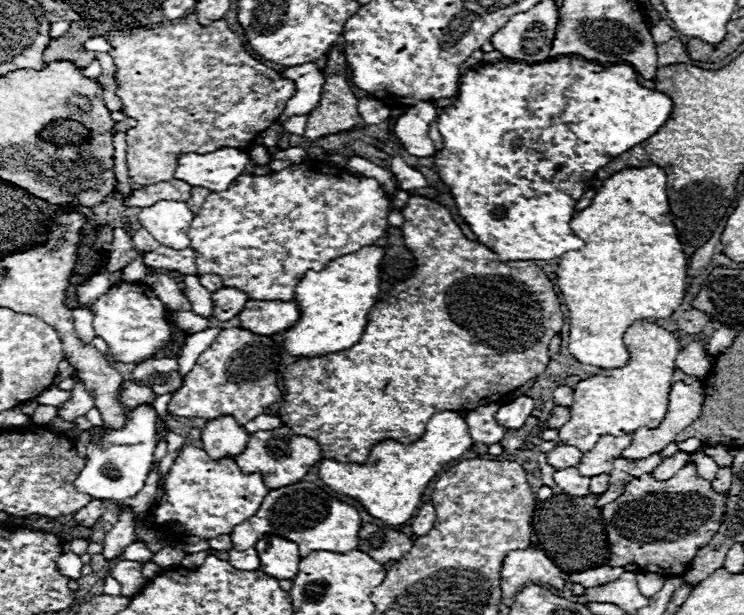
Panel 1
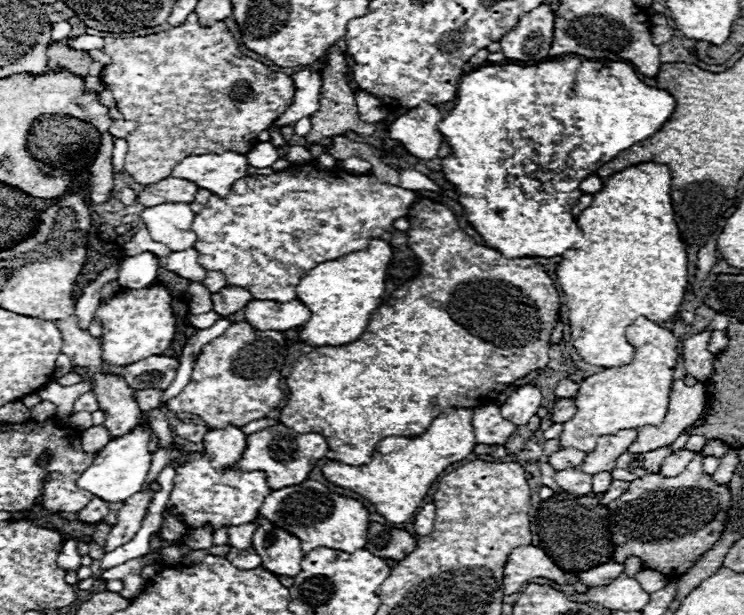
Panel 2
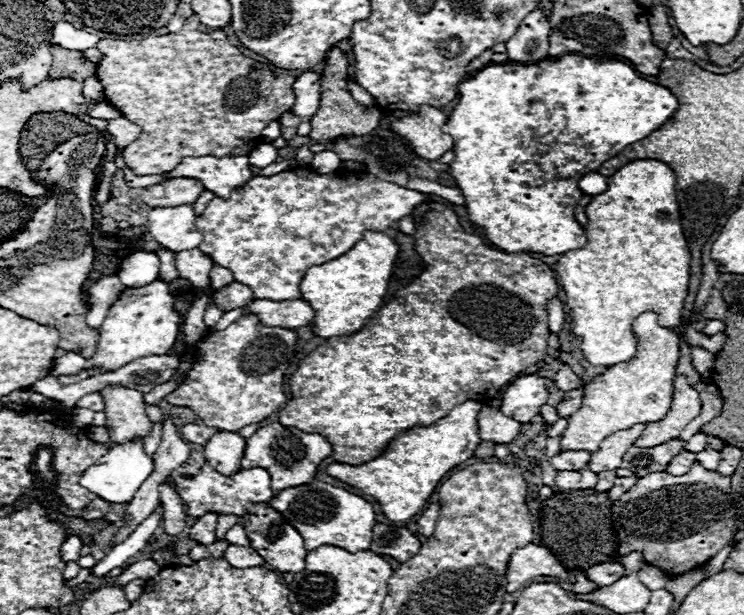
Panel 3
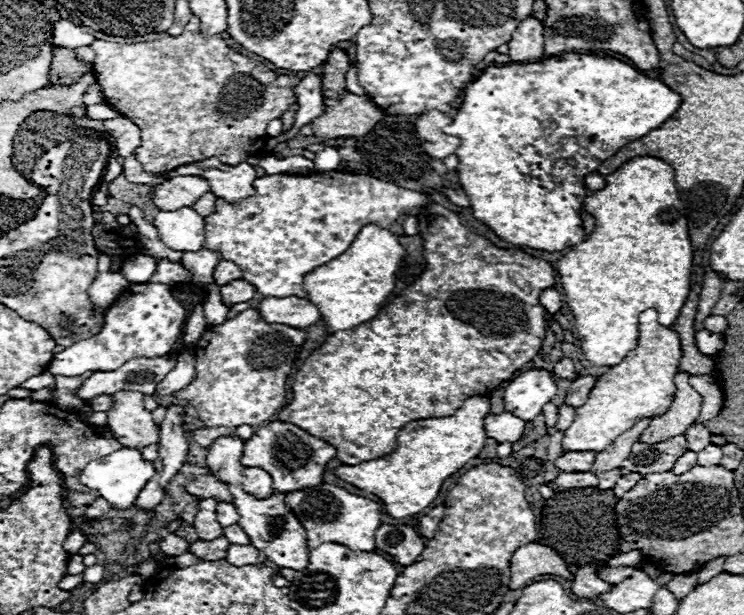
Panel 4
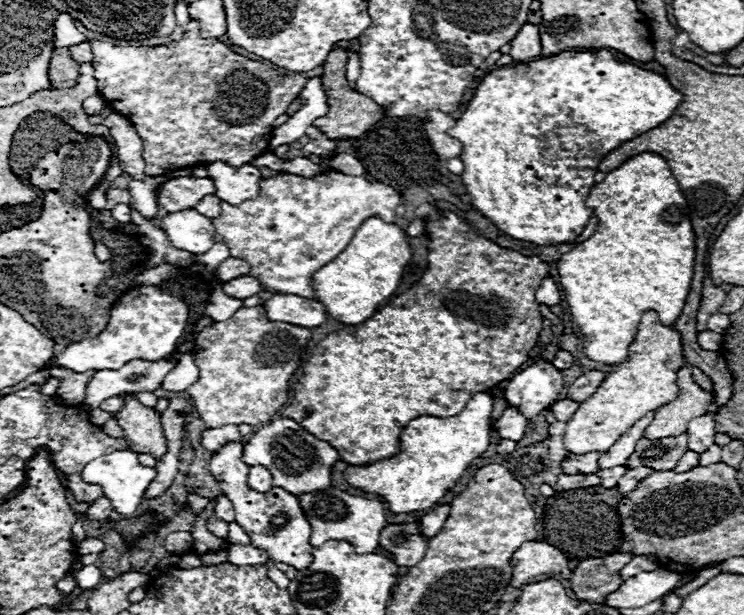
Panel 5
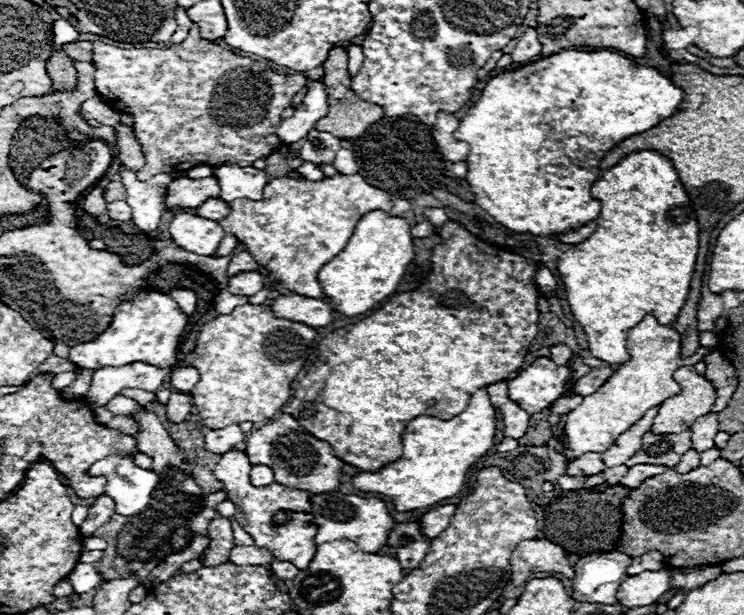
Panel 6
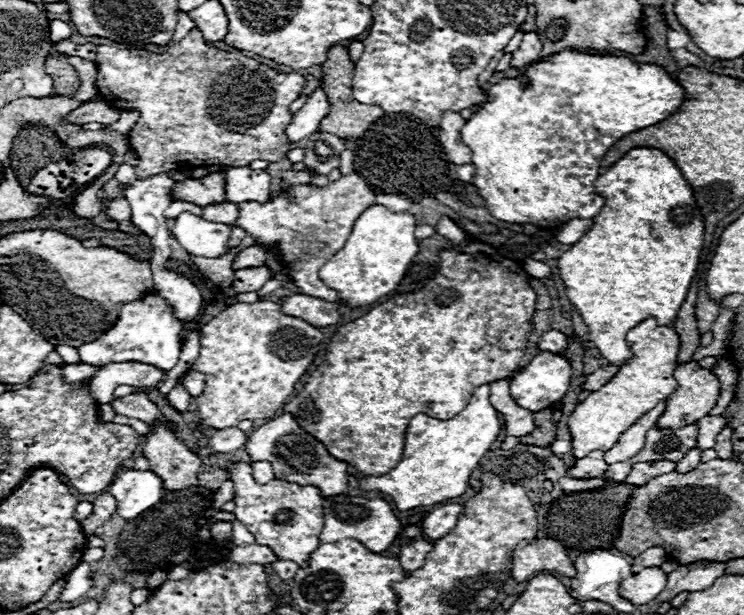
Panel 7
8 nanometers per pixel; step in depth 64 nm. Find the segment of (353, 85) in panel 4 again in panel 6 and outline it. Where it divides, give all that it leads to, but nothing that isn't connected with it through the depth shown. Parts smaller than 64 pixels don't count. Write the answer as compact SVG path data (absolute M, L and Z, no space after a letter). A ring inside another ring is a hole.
M350 46L346 52L348 52L348 74L350 74L350 78L354 78L362 66L362 48Z

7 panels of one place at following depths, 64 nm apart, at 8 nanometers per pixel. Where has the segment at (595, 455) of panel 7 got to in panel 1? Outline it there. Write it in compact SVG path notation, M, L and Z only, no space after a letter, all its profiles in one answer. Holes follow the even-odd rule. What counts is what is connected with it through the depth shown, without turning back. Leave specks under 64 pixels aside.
M558 444L552 452L548 452L548 464L554 466L556 470L576 466L580 462L580 458L582 458L582 452L578 448L570 448L564 444Z

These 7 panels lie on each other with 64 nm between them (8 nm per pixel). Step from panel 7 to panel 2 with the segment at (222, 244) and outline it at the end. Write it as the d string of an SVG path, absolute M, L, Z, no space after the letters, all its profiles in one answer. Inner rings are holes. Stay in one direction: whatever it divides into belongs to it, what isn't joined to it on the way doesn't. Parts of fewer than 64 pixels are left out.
M168 202L146 208L140 218L146 224L152 240L162 242L172 252L188 250L196 242L196 236L190 230L194 212L184 202Z

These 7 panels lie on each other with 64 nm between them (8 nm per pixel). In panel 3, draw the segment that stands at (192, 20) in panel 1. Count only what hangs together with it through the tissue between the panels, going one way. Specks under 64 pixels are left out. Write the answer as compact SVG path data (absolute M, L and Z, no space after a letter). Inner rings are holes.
M192 14L192 16L186 20L186 24L184 24L184 28L182 28L180 32L170 32L170 34L164 34L164 36L150 36L150 38L132 40L132 42L124 42L124 40L100 40L98 46L96 46L96 48L104 54L104 60L100 60L98 66L96 66L96 76L98 76L98 80L100 80L102 86L104 86L104 96L106 96L106 100L108 100L114 108L118 108L118 110L122 112L124 118L132 120L134 124L138 124L138 126L142 128L142 134L138 136L138 140L134 140L134 142L126 148L126 152L124 152L124 164L126 164L128 168L132 168L134 174L138 174L138 176L146 176L146 174L166 174L166 172L170 172L176 164L180 164L182 158L186 158L186 156L206 156L206 154L212 154L212 156L218 156L218 158L222 158L222 156L226 156L226 154L230 154L230 156L248 156L248 152L252 152L254 146L256 146L258 142L262 142L260 132L262 132L272 120L278 120L284 112L288 112L288 110L294 106L294 102L296 102L296 96L294 96L294 90L292 90L292 84L294 84L294 80L296 80L294 76L276 74L276 72L272 72L270 68L266 68L264 64L260 64L260 62L256 62L256 60L252 60L252 58L246 58L236 46L230 44L230 40L228 40L228 36L226 36L224 30L200 32L198 26L200 26L198 16Z

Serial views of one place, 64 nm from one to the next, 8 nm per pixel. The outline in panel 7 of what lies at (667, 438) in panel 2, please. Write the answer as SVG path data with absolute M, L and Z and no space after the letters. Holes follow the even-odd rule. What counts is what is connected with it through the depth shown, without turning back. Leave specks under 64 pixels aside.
M688 362L688 364L680 364L674 372L674 378L678 382L678 390L676 394L672 394L666 400L666 410L662 412L660 420L658 420L658 428L684 428L688 424L698 422L700 418L708 416L708 412L714 408L718 394L720 394L720 384L716 380L716 376L710 370L704 370L698 366L698 362Z

